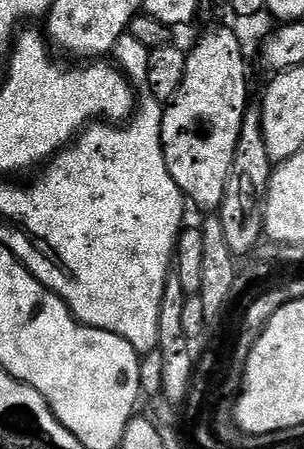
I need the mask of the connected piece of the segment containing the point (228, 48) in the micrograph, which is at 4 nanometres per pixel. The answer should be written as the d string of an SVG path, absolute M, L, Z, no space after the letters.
M210 26L198 38L198 43L194 47L189 47L186 56L186 67L184 68L184 80L180 84L180 88L176 92L174 99L163 109L162 112L162 151L164 152L164 164L168 168L168 172L172 176L172 180L176 180L178 187L182 189L186 195L191 207L199 206L202 210L210 210L206 212L214 212L221 207L224 200L224 188L228 184L228 172L232 168L232 156L236 152L236 144L240 140L240 128L242 121L246 115L248 103L246 103L246 58L242 55L242 42L229 30L226 26Z

